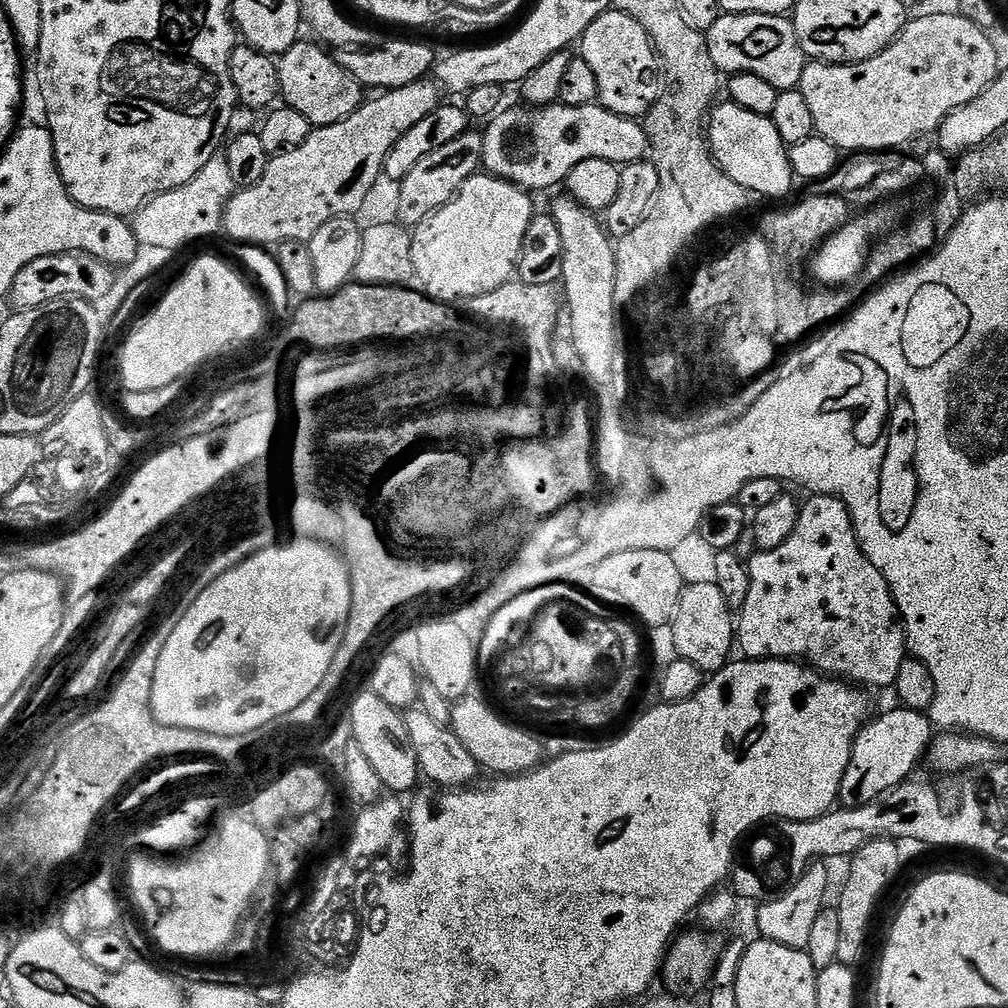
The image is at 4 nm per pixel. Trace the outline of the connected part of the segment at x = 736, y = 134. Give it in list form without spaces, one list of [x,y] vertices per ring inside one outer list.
[[[720,102],[711,109],[707,117],[706,135],[717,166],[750,194],[756,195],[757,192],[760,196],[780,200],[791,190],[794,177],[788,157],[789,145],[778,138],[778,130],[774,130],[771,116],[750,114],[750,110],[742,110],[742,106]]]

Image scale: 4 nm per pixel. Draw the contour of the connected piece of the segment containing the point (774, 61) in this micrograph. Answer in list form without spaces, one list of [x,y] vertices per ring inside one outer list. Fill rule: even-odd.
[[[757,12],[722,14],[706,35],[710,58],[714,58],[717,72],[732,76],[757,76],[777,93],[799,89],[806,57],[787,15]]]

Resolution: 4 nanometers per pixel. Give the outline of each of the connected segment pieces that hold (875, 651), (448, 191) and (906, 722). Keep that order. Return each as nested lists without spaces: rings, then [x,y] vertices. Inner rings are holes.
[[[815,494],[807,497],[808,501],[800,504],[798,522],[794,526],[794,532],[782,546],[778,546],[769,552],[757,551],[752,559],[747,561],[748,573],[750,574],[750,594],[746,594],[746,602],[738,609],[738,623],[734,628],[734,636],[738,641],[745,657],[750,660],[795,660],[811,666],[821,674],[827,674],[833,678],[839,678],[853,686],[861,689],[868,688],[888,688],[891,689],[898,678],[898,670],[902,668],[902,662],[906,658],[906,637],[904,635],[904,625],[900,618],[900,611],[890,594],[890,586],[886,578],[866,558],[866,554],[860,549],[860,543],[856,537],[856,531],[852,525],[852,519],[848,513],[848,508],[837,496],[818,496]]]
[[[469,130],[454,138],[454,142],[446,142],[446,146],[438,146],[414,170],[406,174],[406,178],[400,183],[399,195],[399,223],[404,226],[415,226],[425,220],[430,214],[434,214],[446,202],[450,202],[456,196],[457,190],[472,176],[477,175],[482,164],[484,150],[483,131]]]
[[[895,706],[881,714],[877,720],[869,719],[860,733],[850,754],[846,774],[842,778],[839,803],[846,808],[861,808],[886,790],[897,788],[913,775],[920,760],[925,759],[928,746],[934,738],[934,725],[927,715],[903,706]]]

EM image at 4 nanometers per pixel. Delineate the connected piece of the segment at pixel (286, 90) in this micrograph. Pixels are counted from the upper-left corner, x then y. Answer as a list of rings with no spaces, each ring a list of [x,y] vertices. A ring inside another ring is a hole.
[[[297,42],[293,48],[286,50],[283,56],[279,57],[280,96],[283,103],[298,110],[298,114],[302,114],[302,118],[306,118],[316,128],[342,122],[365,103],[365,89],[335,58],[327,56],[319,43],[304,43]]]

